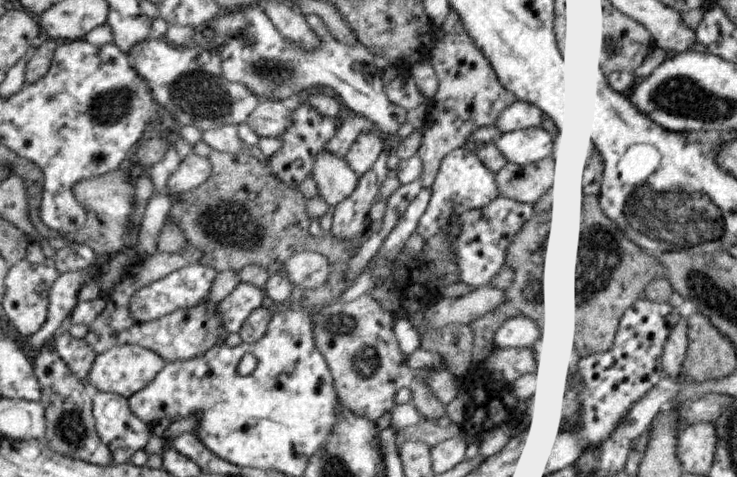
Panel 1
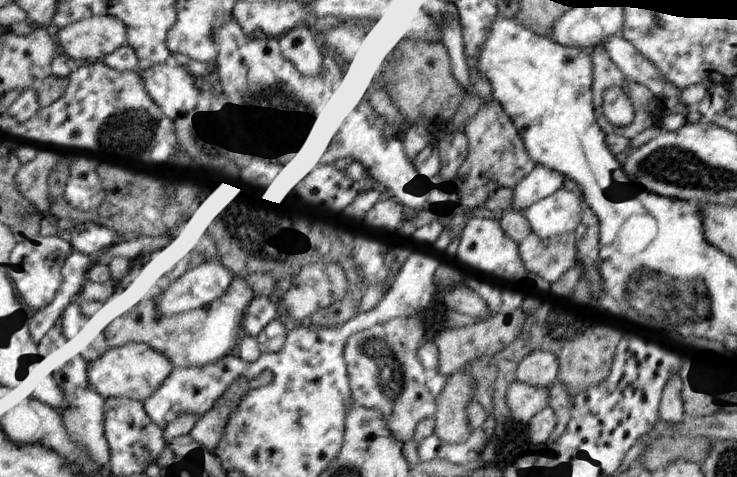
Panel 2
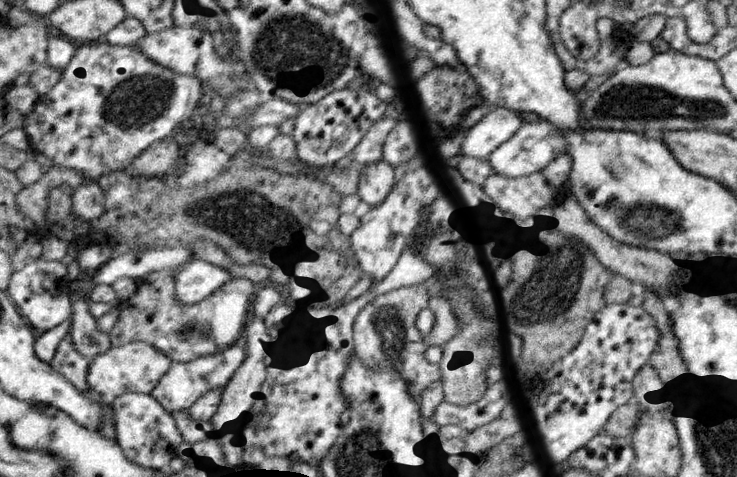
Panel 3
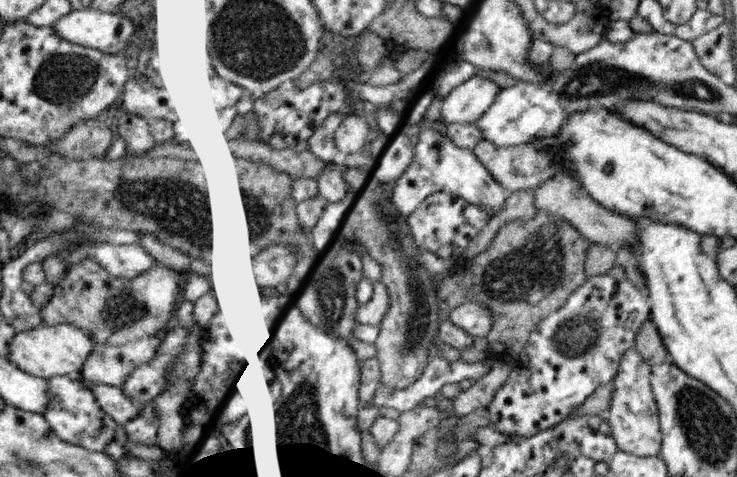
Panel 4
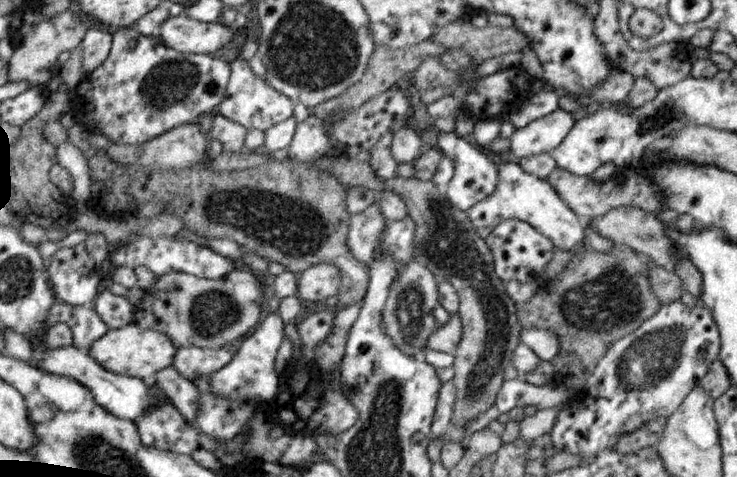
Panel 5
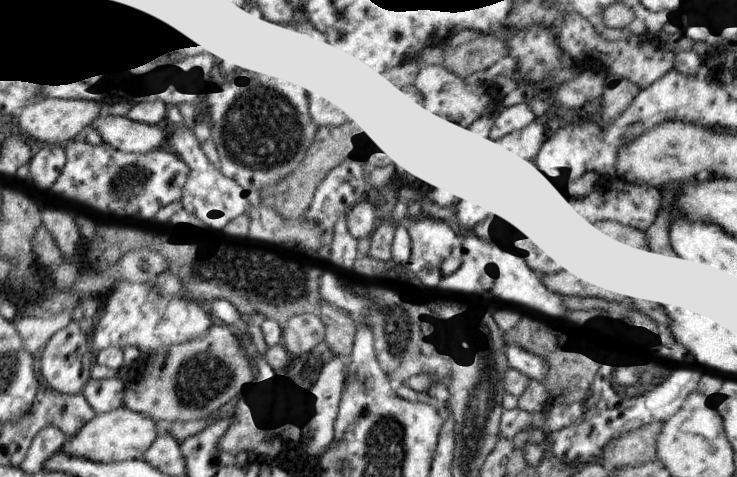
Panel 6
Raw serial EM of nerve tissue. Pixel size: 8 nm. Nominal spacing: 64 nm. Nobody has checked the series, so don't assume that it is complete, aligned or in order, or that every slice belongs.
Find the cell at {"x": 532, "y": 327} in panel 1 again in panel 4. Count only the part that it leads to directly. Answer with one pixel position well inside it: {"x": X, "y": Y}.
{"x": 473, "y": 319}

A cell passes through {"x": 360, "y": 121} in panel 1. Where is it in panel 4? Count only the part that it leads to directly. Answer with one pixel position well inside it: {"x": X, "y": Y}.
{"x": 321, "y": 144}

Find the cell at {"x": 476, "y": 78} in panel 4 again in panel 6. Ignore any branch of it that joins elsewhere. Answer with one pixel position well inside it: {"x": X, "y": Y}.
{"x": 518, "y": 146}

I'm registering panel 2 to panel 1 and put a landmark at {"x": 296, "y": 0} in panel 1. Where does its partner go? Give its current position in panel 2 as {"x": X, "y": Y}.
{"x": 318, "y": 39}

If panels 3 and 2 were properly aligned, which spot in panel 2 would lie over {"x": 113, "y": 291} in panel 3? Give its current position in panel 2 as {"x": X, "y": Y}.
{"x": 105, "y": 273}

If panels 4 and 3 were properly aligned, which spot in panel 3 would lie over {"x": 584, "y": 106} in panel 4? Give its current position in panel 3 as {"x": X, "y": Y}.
{"x": 601, "y": 131}

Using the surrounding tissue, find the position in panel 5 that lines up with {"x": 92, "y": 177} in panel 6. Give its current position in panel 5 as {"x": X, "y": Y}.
{"x": 135, "y": 72}

